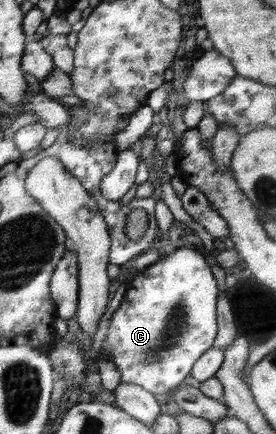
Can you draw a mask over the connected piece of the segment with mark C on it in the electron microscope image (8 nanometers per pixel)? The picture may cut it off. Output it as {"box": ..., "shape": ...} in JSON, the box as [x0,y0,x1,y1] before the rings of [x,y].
{"box":[93,247,220,394],"shape":[[[179,247],[174,253],[167,254],[162,260],[158,260],[151,266],[138,272],[132,280],[126,282],[127,289],[123,300],[121,301],[119,307],[114,311],[110,323],[109,330],[107,331],[107,338],[99,350],[97,356],[93,356],[93,359],[96,361],[99,358],[107,358],[110,362],[115,364],[117,371],[122,375],[120,381],[123,383],[132,383],[138,386],[143,387],[147,391],[150,391],[152,394],[162,394],[169,389],[175,389],[177,383],[181,383],[191,367],[197,363],[199,359],[204,355],[204,352],[207,352],[209,349],[214,347],[214,341],[217,339],[218,335],[218,312],[217,312],[217,303],[218,295],[220,291],[217,289],[217,281],[213,277],[213,271],[209,269],[207,265],[207,259],[197,251],[195,248],[182,248]]]}

